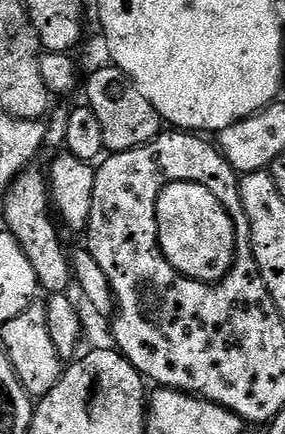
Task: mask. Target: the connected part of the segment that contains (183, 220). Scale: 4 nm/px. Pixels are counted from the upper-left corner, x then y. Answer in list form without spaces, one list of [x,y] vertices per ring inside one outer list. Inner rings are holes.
[[[174,185],[168,191],[164,191],[162,199],[160,199],[160,209],[154,209],[156,215],[156,231],[162,233],[167,229],[183,229],[186,232],[186,250],[174,249],[174,245],[170,239],[163,240],[164,256],[169,261],[176,261],[176,267],[180,267],[182,271],[196,275],[196,277],[218,277],[222,275],[232,275],[238,267],[240,261],[240,225],[236,221],[232,221],[232,215],[227,205],[224,205],[224,199],[216,199],[214,197],[214,189],[210,189],[210,185]]]

